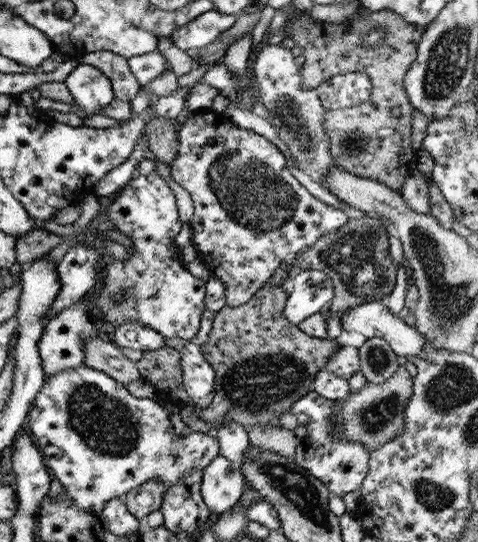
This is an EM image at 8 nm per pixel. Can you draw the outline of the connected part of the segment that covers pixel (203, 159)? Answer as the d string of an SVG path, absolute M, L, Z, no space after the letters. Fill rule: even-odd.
M210 110L194 112L185 122L181 129L178 131L178 155L174 159L173 166L170 167L171 177L183 189L186 189L191 195L194 204L193 217L188 221L193 229L192 243L196 249L197 258L201 258L205 267L212 271L225 286L226 305L229 307L245 306L251 298L262 290L269 281L269 277L273 275L273 271L281 265L281 261L287 259L289 253L297 253L303 249L313 246L319 238L325 234L330 234L331 231L337 231L341 227L346 226L349 222L349 217L343 212L341 208L329 206L327 203L314 197L301 183L291 174L287 168L287 159L283 153L273 145L272 142L267 140L264 136L253 132L253 130L239 128L230 122L227 114L215 113Z

